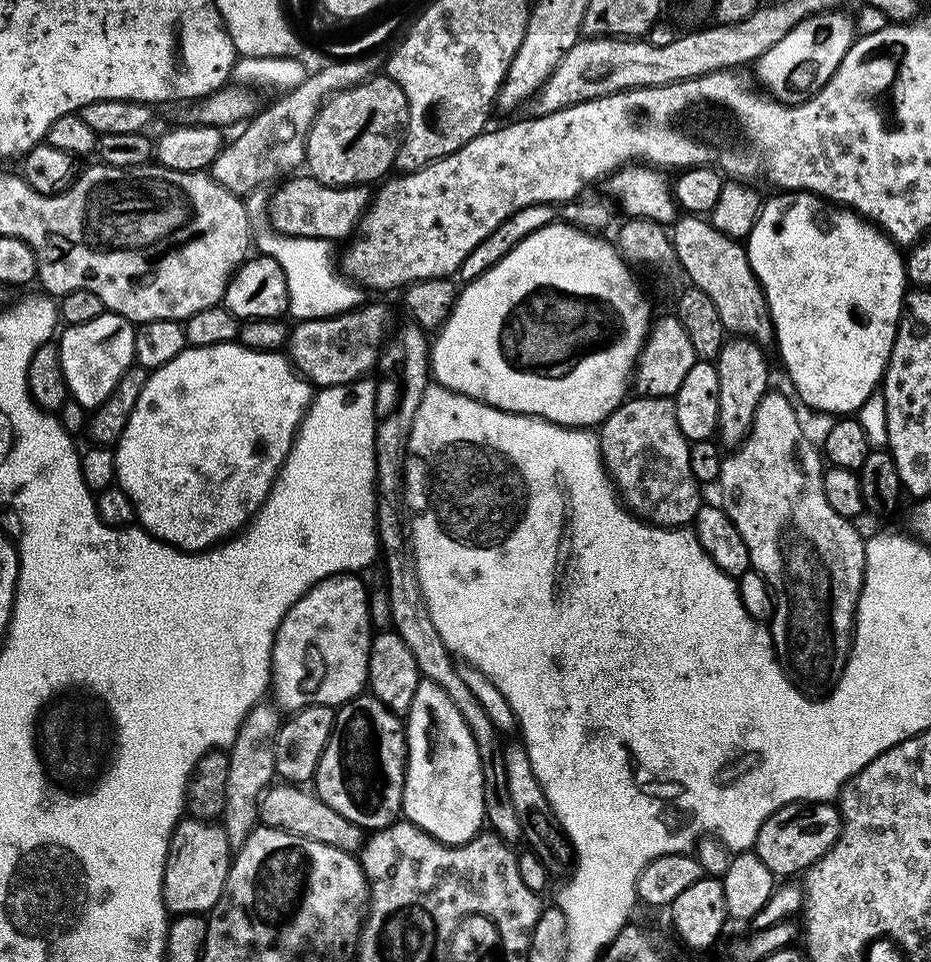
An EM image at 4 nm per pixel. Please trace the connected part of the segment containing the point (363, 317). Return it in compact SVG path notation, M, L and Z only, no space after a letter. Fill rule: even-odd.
M365 302L350 312L343 312L337 316L314 318L313 320L298 320L291 325L286 343L286 355L292 362L293 368L317 389L330 386L352 384L353 381L367 377L371 368L377 367L380 350L386 343L389 335L388 308L384 304Z

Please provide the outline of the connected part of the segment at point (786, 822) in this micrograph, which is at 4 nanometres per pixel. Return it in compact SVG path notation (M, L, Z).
M813 800L787 804L774 814L770 814L770 818L766 818L766 822L762 822L762 830L758 830L754 851L758 858L762 858L766 870L770 870L773 876L777 878L783 878L783 876L799 877L814 862L818 862L818 858L822 858L830 850L830 846L834 846L839 833L840 809L835 803L827 800Z

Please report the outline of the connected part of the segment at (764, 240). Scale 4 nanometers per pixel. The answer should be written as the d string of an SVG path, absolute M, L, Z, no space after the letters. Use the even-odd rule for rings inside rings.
M780 192L774 194L761 205L754 229L746 237L745 248L748 261L755 276L763 287L767 298L768 309L771 312L775 347L778 346L780 358L784 368L792 380L803 402L817 408L820 412L836 412L832 414L856 414L866 402L866 398L877 391L883 381L884 369L888 366L888 359L896 341L896 327L900 325L900 313L904 306L906 295L906 277L904 275L904 256L901 249L892 243L891 238L881 232L871 220L853 212L847 206L830 206L823 196L816 196L812 192Z

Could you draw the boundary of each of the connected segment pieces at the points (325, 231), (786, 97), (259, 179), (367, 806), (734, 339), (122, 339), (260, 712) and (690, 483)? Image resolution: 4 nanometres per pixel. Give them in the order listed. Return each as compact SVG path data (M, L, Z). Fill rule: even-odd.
M300 174L281 179L281 184L273 190L272 197L268 200L267 227L282 236L301 236L329 242L347 241L356 231L364 211L368 209L369 189L362 184L347 184L344 188L335 188L333 184L323 184L310 175L296 175Z
M831 10L806 17L790 30L790 34L786 34L786 38L782 38L782 42L774 42L774 46L755 61L757 78L769 88L765 89L775 99L784 104L800 104L830 82L834 70L838 70L842 58L846 58L858 36L853 17L846 13L844 10Z
M372 56L357 58L336 58L333 64L325 66L321 72L305 75L298 86L287 89L273 104L257 111L239 129L236 137L229 139L214 158L210 175L230 192L245 194L252 192L267 180L291 173L304 164L304 146L312 120L316 117L321 104L334 92L343 88L353 88L364 80L377 75L376 60Z
M361 694L352 700L347 700L335 709L335 719L331 721L331 731L328 733L328 746L325 755L328 769L336 774L339 770L344 776L352 776L356 768L364 764L368 771L368 784L344 784L342 795L348 798L350 806L354 806L354 814L360 814L364 820L357 822L359 828L375 830L384 828L388 824L396 823L402 812L404 802L404 781L400 778L390 778L394 771L393 765L381 756L382 729L376 727L376 720L380 720L380 712L366 712L360 704L376 704L378 700L371 694Z
M739 334L725 339L714 359L718 370L718 440L721 445L738 446L748 436L758 410L758 402L770 390L768 356L756 341Z
M106 310L91 322L67 325L63 330L57 348L69 395L87 410L95 410L108 400L122 374L133 365L135 325Z
M275 703L255 704L246 714L234 742L227 749L228 773L226 774L226 806L222 817L224 833L228 842L239 846L248 839L253 828L257 827L260 815L258 802L264 789L273 783L276 776L276 732L282 723L281 709Z
M663 396L625 399L599 425L600 457L629 512L657 528L682 528L696 519L702 503L702 486L690 470L690 441L682 434L676 405Z

